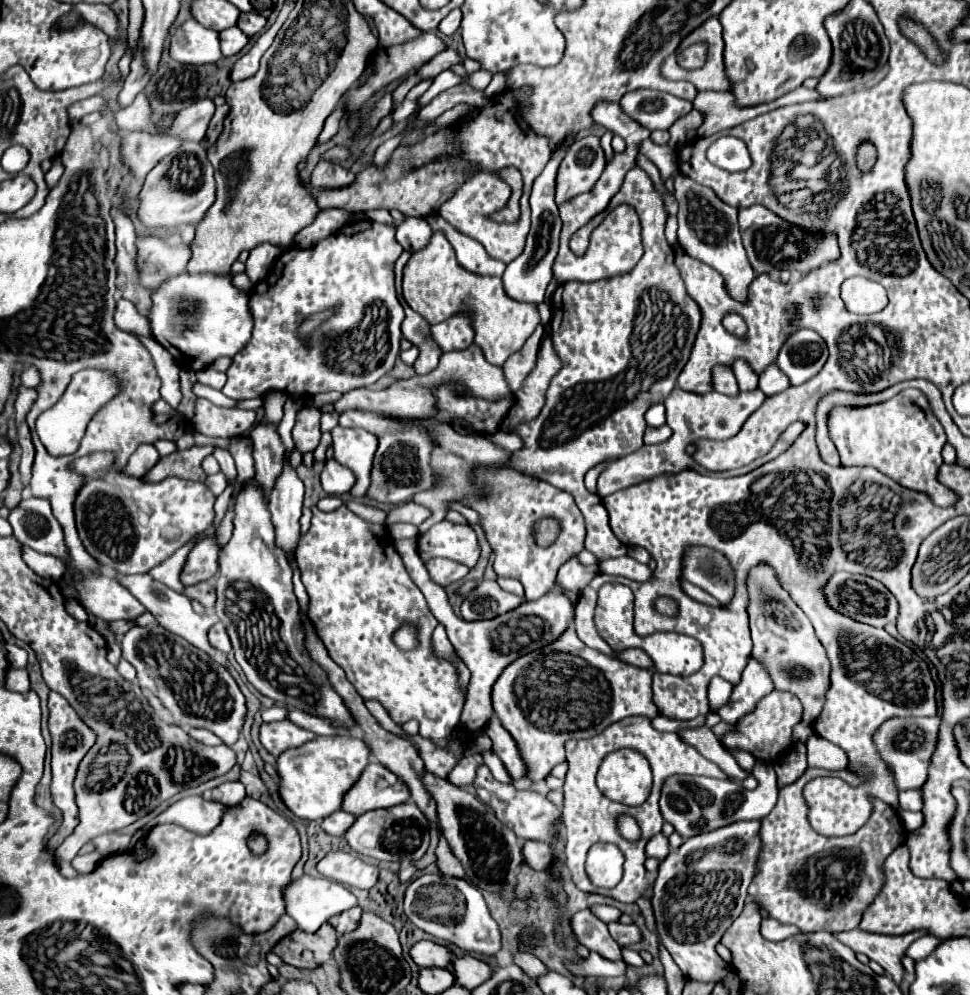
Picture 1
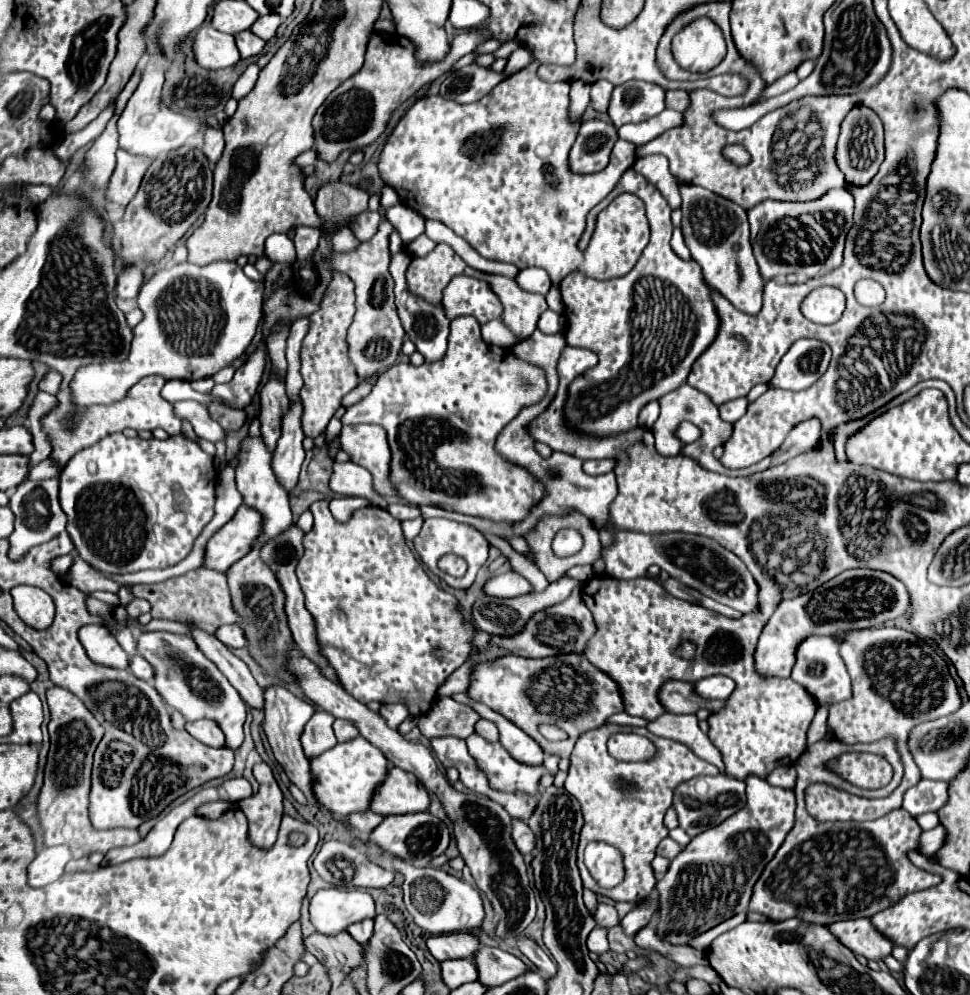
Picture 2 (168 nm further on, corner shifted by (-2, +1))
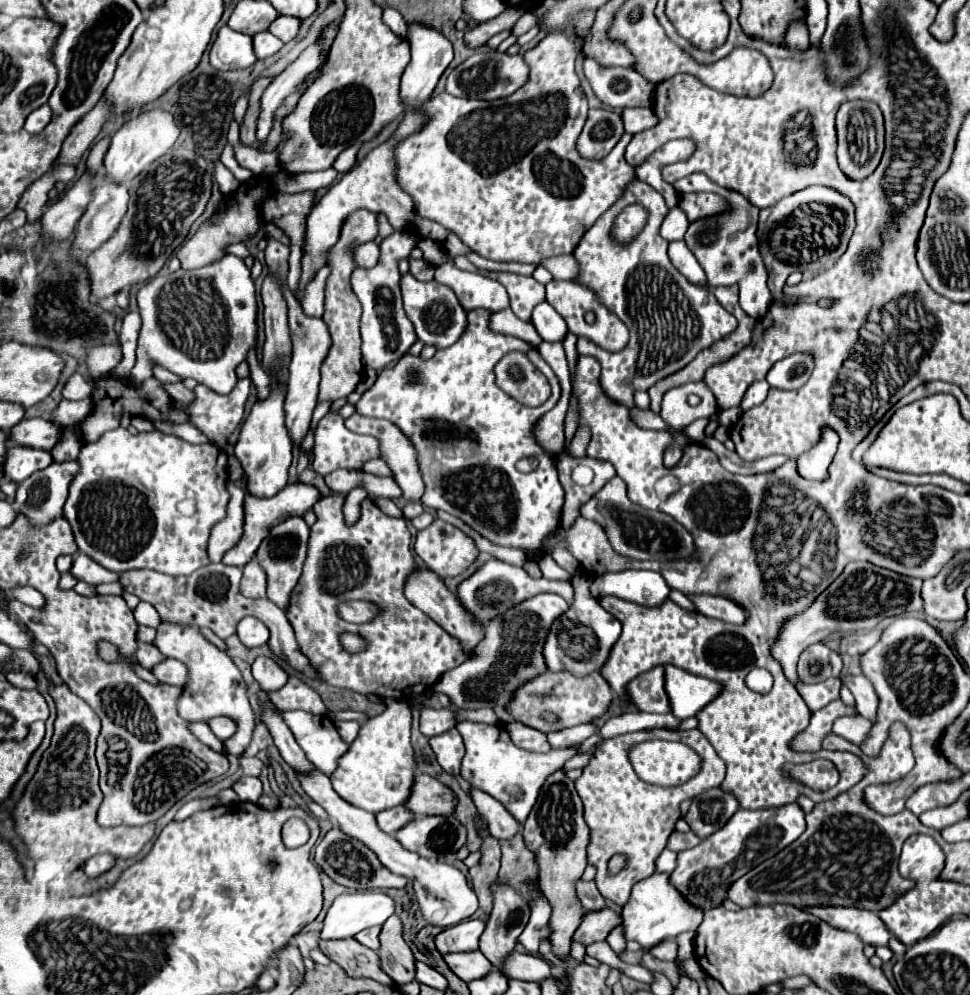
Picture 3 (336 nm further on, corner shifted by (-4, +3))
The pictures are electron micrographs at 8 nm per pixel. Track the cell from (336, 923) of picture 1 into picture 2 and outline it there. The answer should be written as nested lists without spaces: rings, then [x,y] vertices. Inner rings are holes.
[[[361,921],[361,923],[355,923],[355,925],[351,925],[349,929],[349,935],[357,941],[357,943],[361,943],[361,945],[367,945],[367,941],[371,939],[371,935],[373,935],[373,921]]]

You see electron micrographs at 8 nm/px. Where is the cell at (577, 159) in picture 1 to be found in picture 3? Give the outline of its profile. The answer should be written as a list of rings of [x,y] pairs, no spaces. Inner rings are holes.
[[[591,109],[583,133],[577,139],[577,151],[585,159],[603,159],[611,153],[623,135],[621,115],[607,109]]]

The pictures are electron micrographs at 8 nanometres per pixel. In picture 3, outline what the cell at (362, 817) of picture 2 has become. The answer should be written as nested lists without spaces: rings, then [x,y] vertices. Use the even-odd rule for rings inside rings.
[[[399,805],[399,807],[391,807],[391,809],[377,813],[375,819],[377,819],[377,825],[381,827],[381,831],[393,835],[397,829],[401,829],[405,823],[409,823],[413,819],[413,813],[407,811],[403,805]]]

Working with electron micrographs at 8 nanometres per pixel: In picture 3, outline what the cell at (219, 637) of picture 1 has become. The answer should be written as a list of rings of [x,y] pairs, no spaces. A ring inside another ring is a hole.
[[[245,617],[237,625],[237,637],[239,637],[239,641],[245,647],[259,647],[259,645],[267,643],[269,631],[267,631],[267,627],[259,619]]]

